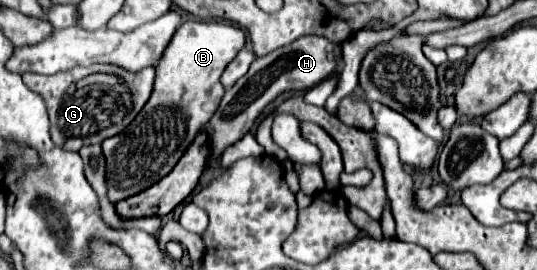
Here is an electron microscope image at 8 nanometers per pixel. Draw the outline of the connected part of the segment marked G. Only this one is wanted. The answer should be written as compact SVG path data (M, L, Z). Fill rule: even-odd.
M94 64L88 68L74 68L72 72L58 72L54 76L24 74L22 78L32 92L44 98L52 122L50 136L54 136L56 146L76 152L82 146L100 144L106 138L120 134L136 118L136 114L142 110L142 106L152 94L154 68L146 68L140 70L138 74L130 74L116 66ZM94 74L112 74L116 76L116 84L110 86L106 82L96 82L96 84L86 84L86 88L72 88L82 78L92 78Z

